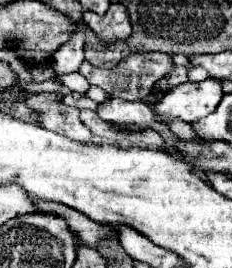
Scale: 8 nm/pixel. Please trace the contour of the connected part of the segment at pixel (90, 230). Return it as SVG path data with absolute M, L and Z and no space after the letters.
M40 200L38 202L38 208L40 208L40 212L50 212L50 214L62 216L68 222L70 230L86 246L92 246L94 248L100 238L114 236L114 228L112 226L100 226L98 222L92 222L92 220L84 218L84 214L80 214L78 210L68 210L68 206L60 206L58 202L44 202L44 200Z

